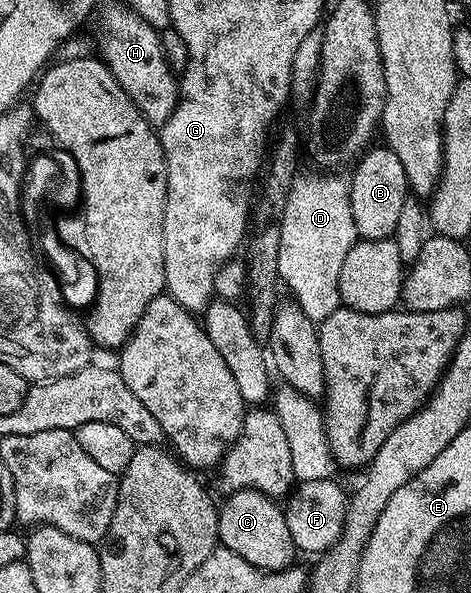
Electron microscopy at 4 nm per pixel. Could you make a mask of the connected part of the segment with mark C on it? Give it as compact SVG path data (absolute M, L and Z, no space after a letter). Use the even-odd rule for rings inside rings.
M234 490L226 498L217 515L217 537L224 549L243 556L247 564L255 564L260 570L285 570L294 565L295 547L285 511L274 499L258 490Z

